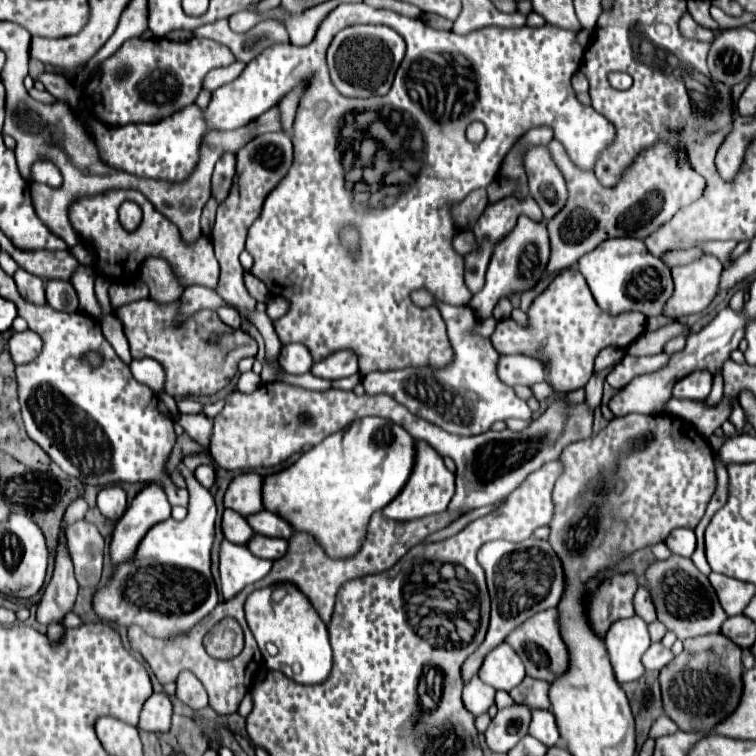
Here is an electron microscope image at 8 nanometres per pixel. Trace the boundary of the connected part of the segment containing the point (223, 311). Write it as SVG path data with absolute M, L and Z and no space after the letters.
M218 308L216 312L218 312L220 320L222 320L226 326L230 326L230 328L240 328L242 318L240 318L240 314L238 314L234 308Z

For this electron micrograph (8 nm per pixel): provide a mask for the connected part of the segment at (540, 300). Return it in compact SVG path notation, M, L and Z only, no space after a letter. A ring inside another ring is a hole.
M578 268L560 274L538 298L534 298L526 316L526 326L520 326L514 320L498 322L490 340L498 354L526 354L544 364L548 372L546 382L556 394L584 387L594 372L594 358L602 348L620 346L624 350L646 330L646 318L640 312L622 312L622 316L602 312Z

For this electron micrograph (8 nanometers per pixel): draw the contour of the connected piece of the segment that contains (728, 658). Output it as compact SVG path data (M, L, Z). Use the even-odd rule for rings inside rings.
M722 634L684 640L684 650L660 670L664 712L684 732L710 732L738 706L742 694L742 650Z

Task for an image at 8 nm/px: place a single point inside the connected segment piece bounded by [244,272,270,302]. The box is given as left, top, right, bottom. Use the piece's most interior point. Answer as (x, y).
(257, 290)

